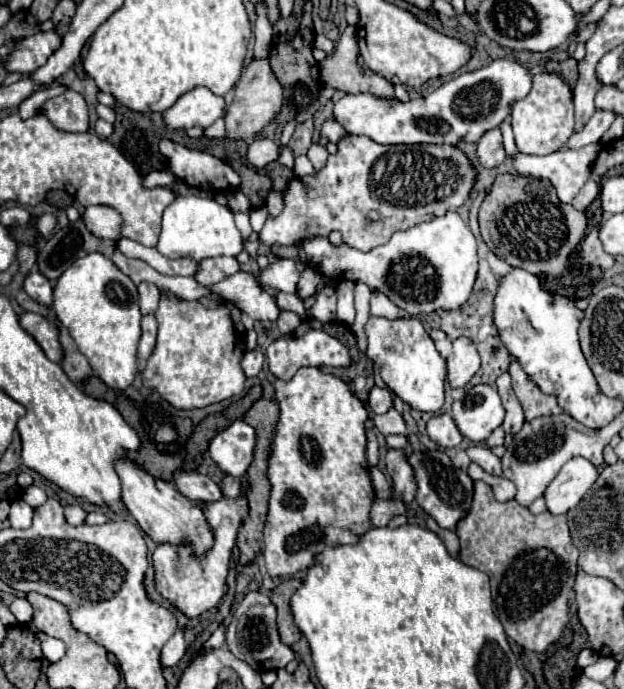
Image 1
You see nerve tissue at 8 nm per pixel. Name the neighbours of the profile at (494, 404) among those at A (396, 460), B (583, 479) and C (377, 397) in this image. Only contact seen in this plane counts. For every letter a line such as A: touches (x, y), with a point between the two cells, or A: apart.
A: apart
B: apart
C: apart

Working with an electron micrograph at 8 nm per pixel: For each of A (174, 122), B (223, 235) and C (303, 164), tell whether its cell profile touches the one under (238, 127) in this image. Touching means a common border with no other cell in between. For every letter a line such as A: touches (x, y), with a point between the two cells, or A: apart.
A: touches (226, 109)
B: apart
C: apart

